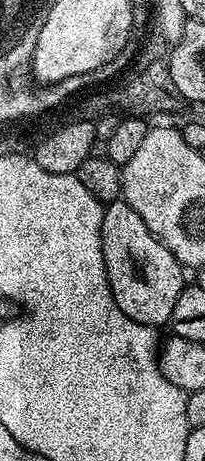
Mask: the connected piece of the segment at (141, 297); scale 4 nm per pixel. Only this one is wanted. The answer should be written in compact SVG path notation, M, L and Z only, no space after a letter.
M123 201L105 206L100 240L110 289L118 309L122 309L126 317L151 327L167 324L186 286L185 268L176 260L174 253L166 249L161 239L157 239L134 208Z

